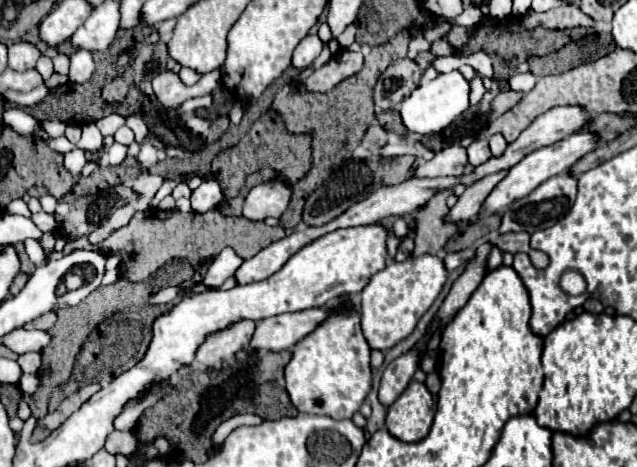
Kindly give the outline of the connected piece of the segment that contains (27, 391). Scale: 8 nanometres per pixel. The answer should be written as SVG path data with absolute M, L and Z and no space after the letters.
M33 373L23 375L23 377L19 379L19 387L21 387L21 391L23 391L25 397L31 397L31 395L37 391L37 387L39 387L39 379L37 379L37 375L33 375Z

